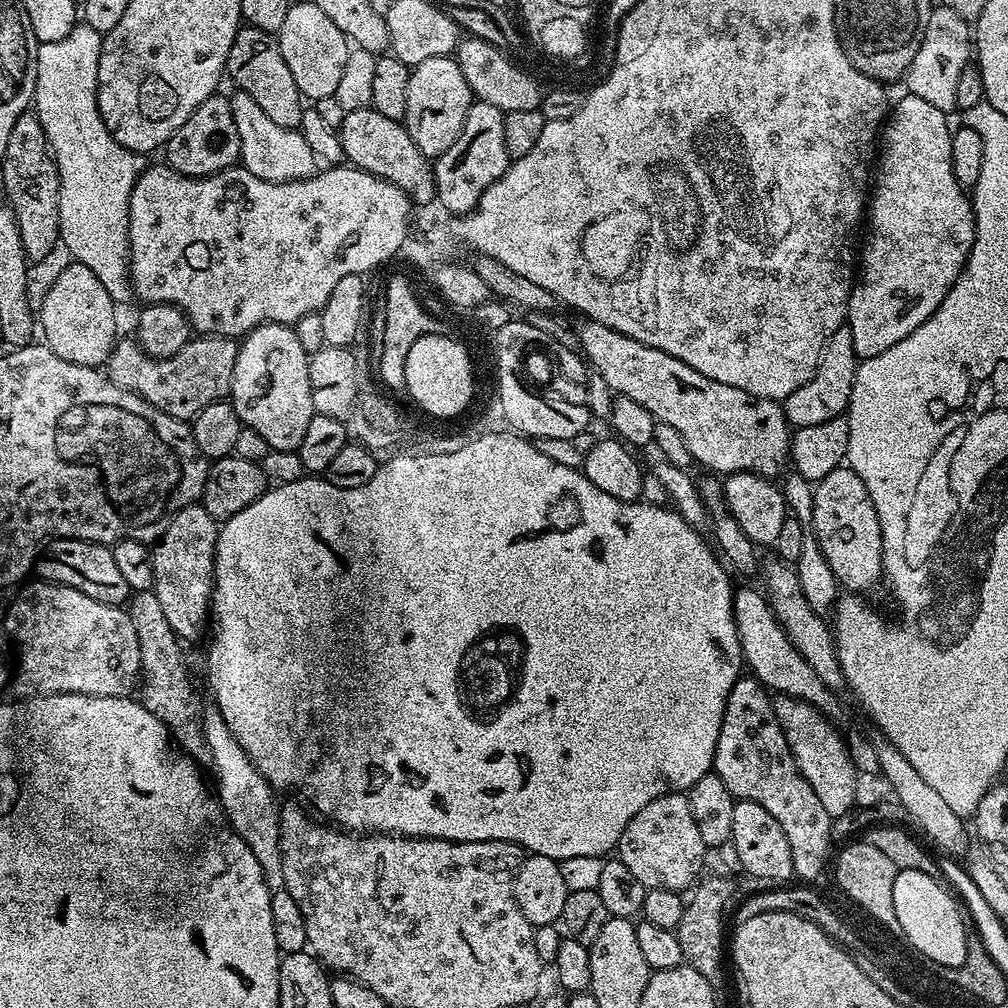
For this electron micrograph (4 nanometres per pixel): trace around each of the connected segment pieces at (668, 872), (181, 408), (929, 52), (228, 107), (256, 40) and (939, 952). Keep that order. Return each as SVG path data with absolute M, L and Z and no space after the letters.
M671 792L662 798L654 798L650 806L642 806L630 826L622 830L618 845L618 859L642 882L645 890L665 888L680 892L691 889L697 883L696 875L704 864L706 849L698 834L694 814L690 814L690 802L682 792Z
M200 334L182 350L165 360L147 356L135 339L117 339L106 363L106 375L112 384L122 386L150 402L158 410L188 422L206 406L224 400L232 390L237 341L230 336Z
M943 6L933 7L928 13L926 30L922 42L918 46L918 54L914 54L914 62L910 62L906 73L907 91L911 95L930 102L930 106L942 110L945 114L957 111L955 98L957 95L958 76L970 62L970 24L958 18L954 10Z
M217 94L206 98L194 114L178 127L166 143L168 167L187 176L213 176L224 168L231 168L240 159L238 126L234 126L232 102L227 95Z
M240 27L234 38L234 46L230 46L228 51L226 76L236 83L239 91L250 94L250 98L258 102L263 112L269 115L270 122L287 128L299 127L306 104L298 90L298 82L294 82L294 77L290 75L290 66L286 66L286 58L282 58L280 41L273 33Z
M917 870L897 871L894 878L894 914L898 916L899 925L906 930L906 936L916 952L921 951L927 958L932 956L956 967L966 961L967 934L961 905L937 877Z

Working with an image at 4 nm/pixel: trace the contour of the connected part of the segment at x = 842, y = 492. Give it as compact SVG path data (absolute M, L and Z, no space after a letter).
M836 468L815 485L813 494L813 530L826 562L833 568L839 583L849 593L864 594L867 588L881 583L884 570L882 530L870 494L852 469Z

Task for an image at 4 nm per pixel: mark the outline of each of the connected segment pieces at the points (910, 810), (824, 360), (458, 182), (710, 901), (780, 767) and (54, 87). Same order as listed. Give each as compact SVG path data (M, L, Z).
M880 738L874 743L874 754L878 754L878 766L880 767L880 776L888 779L888 784L896 788L896 796L900 799L900 804L904 807L904 812L937 844L948 854L963 853L966 848L966 839L964 840L965 821L958 814L946 806L944 799L938 795L938 790L933 790L926 782L922 782L922 774L906 762L906 758L900 752L897 752L887 739Z
M845 322L834 330L824 346L824 355L820 357L820 364L816 367L816 373L806 382L806 386L798 386L794 394L782 401L784 417L788 419L793 429L802 426L818 426L818 422L830 422L830 418L845 415L850 402L850 390L854 386L854 374L858 357L854 350L854 338L850 338L850 326Z
M476 102L476 112L466 114L462 134L458 134L454 146L446 154L435 157L436 200L448 213L471 214L484 191L504 177L510 163L503 134L504 115L498 106Z
M712 876L693 889L683 910L682 921L674 930L682 949L684 963L698 971L713 987L722 980L722 940L724 938L724 916L726 908L734 898L735 882L726 876Z
M751 674L741 675L734 682L730 690L730 698L726 702L726 710L722 718L722 730L718 734L718 742L712 759L712 771L730 790L736 800L749 800L758 802L782 826L786 839L790 841L790 858L794 858L794 873L801 876L801 881L816 882L824 872L824 867L829 867L828 851L834 847L832 838L832 822L834 817L826 814L826 806L818 799L816 788L801 774L792 756L792 748L788 745L784 731L776 717L776 705L767 688L761 687L759 681Z
M83 22L77 23L76 27L66 34L66 38L58 38L58 42L46 42L40 44L36 50L36 95L34 97L34 111L38 122L42 122L42 130L46 130L48 145L52 151L52 156L56 159L58 166L58 178L60 179L60 197L58 206L60 207L60 244L68 247L69 257L73 261L81 263L82 266L89 267L94 272L116 302L133 299L132 281L130 279L130 249L128 247L128 211L130 210L130 194L136 185L136 179L144 173L146 167L145 157L138 152L132 152L126 146L122 146L115 140L108 129L106 122L103 121L102 114L98 110L98 58L104 41L102 34L94 30L90 25Z

